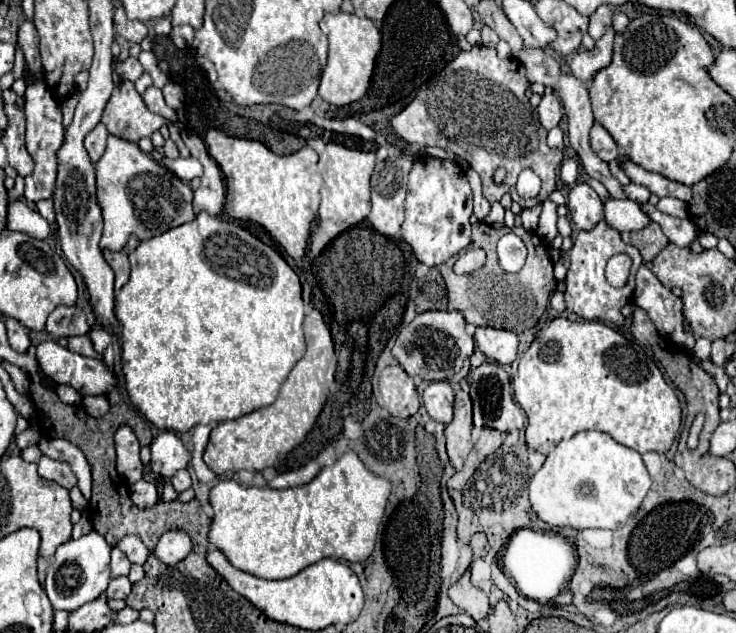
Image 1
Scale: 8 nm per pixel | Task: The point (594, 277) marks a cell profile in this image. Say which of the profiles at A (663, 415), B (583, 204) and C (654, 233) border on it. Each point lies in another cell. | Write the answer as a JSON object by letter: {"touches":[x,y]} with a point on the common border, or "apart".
{"A":{"touches":[608,323]},"B":{"touches":[591,227]},"C":{"touches":[637,250]}}

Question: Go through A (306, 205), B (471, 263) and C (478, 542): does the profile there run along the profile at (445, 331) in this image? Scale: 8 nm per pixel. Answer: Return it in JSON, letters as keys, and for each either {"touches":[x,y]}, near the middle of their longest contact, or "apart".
{"A":"apart","B":"apart","C":"apart"}

